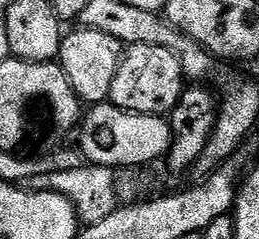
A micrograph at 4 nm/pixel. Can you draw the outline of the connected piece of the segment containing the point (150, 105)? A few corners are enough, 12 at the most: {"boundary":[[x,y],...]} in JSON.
{"boundary":[[131,43],[111,81],[114,107],[168,116],[187,86],[166,47]]}

